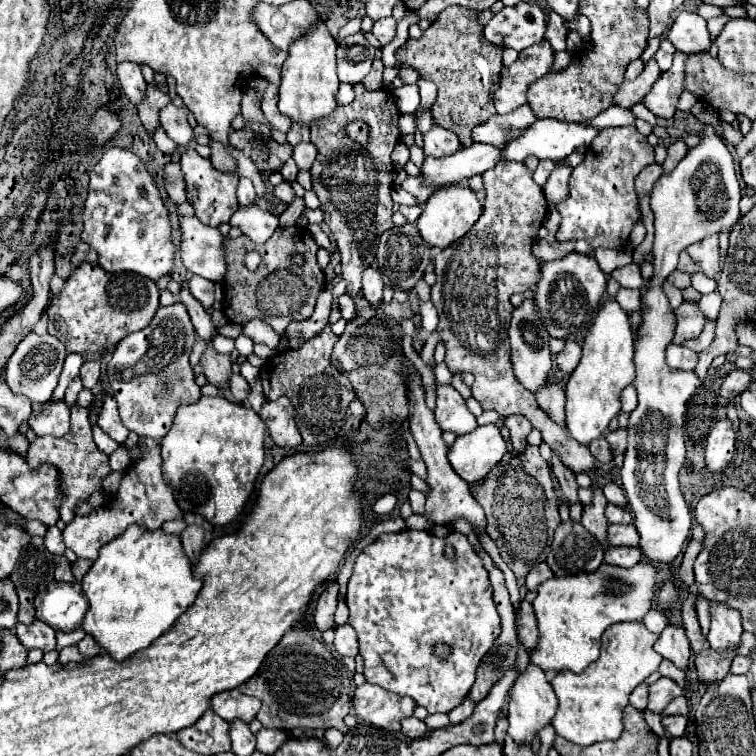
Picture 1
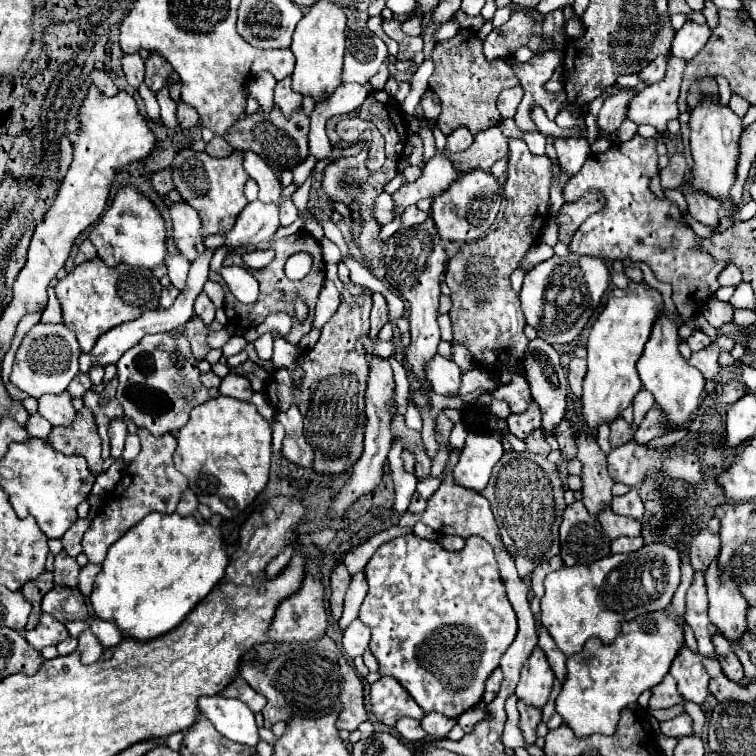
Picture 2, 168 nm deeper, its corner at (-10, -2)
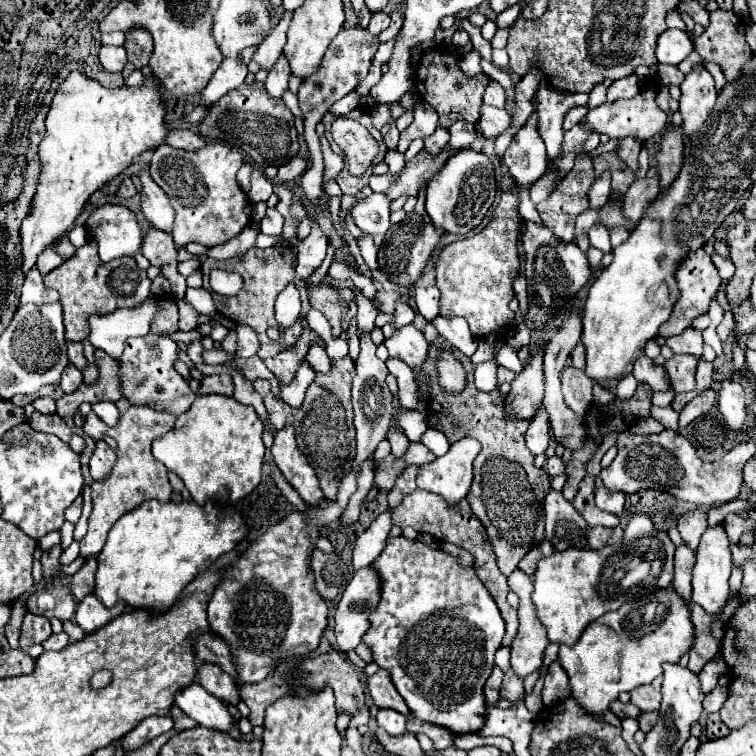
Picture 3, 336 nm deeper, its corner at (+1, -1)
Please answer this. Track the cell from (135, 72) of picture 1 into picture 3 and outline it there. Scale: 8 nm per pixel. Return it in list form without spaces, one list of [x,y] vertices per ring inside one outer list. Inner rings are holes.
[[[102,45],[100,47],[100,63],[104,69],[108,69],[110,73],[120,73],[126,65],[126,51],[124,47],[108,47]]]

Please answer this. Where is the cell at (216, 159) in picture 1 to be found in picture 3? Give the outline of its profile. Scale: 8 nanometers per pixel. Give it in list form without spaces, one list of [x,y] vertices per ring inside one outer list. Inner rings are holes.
[[[174,129],[174,131],[168,131],[164,143],[166,145],[172,145],[172,147],[182,147],[182,149],[188,149],[188,151],[190,149],[200,149],[200,147],[206,145],[206,141],[198,133],[190,131],[190,129]]]

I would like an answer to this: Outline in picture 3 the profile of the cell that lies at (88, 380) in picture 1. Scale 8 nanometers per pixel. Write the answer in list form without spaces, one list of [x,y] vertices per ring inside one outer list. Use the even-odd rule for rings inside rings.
[[[68,341],[66,345],[68,345],[68,351],[66,351],[66,355],[68,355],[68,361],[70,361],[74,367],[78,367],[78,369],[84,369],[84,367],[86,367],[86,359],[84,359],[84,353],[82,353],[82,343]]]

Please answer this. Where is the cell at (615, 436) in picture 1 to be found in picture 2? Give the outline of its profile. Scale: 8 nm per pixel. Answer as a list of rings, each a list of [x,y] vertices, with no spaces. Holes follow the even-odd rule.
[[[651,408],[651,410],[645,414],[641,426],[637,428],[633,440],[635,440],[637,444],[647,444],[649,440],[653,440],[653,438],[657,438],[657,436],[661,436],[661,434],[665,434],[665,432],[667,432],[667,426],[663,426],[663,424],[659,422],[659,410]]]

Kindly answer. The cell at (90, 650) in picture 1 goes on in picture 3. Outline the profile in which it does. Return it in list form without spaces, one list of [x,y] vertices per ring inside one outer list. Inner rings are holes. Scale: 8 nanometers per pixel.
[[[90,593],[90,595],[84,597],[84,601],[78,605],[78,609],[76,609],[76,613],[74,613],[74,619],[76,619],[76,623],[78,623],[86,633],[90,633],[90,631],[94,631],[94,629],[100,629],[102,625],[106,625],[106,623],[112,621],[114,617],[122,615],[124,609],[126,609],[124,601],[116,603],[112,609],[106,609],[106,607],[98,601],[98,597],[96,597],[94,593]]]

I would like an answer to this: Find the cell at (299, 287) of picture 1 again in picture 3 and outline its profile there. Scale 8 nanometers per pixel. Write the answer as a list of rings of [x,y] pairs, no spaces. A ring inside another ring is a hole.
[[[268,247],[268,249],[250,249],[246,255],[234,257],[234,259],[228,259],[228,261],[216,261],[216,259],[212,259],[212,257],[208,257],[208,259],[202,261],[202,271],[204,271],[204,277],[206,277],[206,279],[204,279],[204,285],[208,285],[208,275],[210,275],[212,269],[232,271],[232,273],[238,273],[238,275],[244,279],[244,285],[242,285],[240,293],[234,295],[232,299],[230,299],[230,297],[222,297],[222,295],[214,293],[212,289],[210,289],[210,295],[212,295],[214,303],[216,303],[216,309],[218,309],[222,315],[226,315],[228,319],[232,319],[232,321],[236,321],[236,323],[250,325],[250,327],[256,331],[258,341],[260,341],[260,349],[258,349],[258,357],[260,357],[260,359],[266,357],[266,355],[270,357],[272,353],[280,353],[280,345],[292,345],[292,341],[294,341],[296,337],[300,337],[300,333],[302,333],[302,321],[311,306],[309,304],[308,291],[306,291],[306,285],[304,285],[304,279],[294,281],[294,275],[296,275],[296,273],[294,273],[294,267],[296,267],[296,257],[292,255],[292,251],[290,251],[290,249],[274,249],[274,247]],[[292,281],[294,281],[296,289],[300,291],[302,301],[301,315],[296,319],[296,323],[294,323],[292,327],[282,329],[282,327],[278,325],[278,321],[274,319],[274,303],[276,303],[278,293],[280,293],[288,283],[292,283]],[[268,327],[278,327],[278,329],[280,329],[280,339],[278,339],[278,341],[268,339],[268,335],[266,335],[266,329],[268,329]]]

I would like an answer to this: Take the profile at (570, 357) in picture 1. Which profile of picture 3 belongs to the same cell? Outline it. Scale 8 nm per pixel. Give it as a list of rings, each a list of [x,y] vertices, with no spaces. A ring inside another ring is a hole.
[[[566,367],[562,373],[562,393],[566,405],[582,417],[592,403],[592,381],[584,371]]]

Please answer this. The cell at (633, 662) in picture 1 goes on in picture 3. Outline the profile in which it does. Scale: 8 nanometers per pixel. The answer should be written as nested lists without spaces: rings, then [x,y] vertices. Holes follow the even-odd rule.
[[[660,589],[654,597],[634,599],[624,603],[618,611],[606,613],[584,629],[576,645],[560,645],[558,663],[570,677],[572,695],[588,713],[602,713],[618,699],[622,691],[632,691],[640,685],[652,683],[662,673],[662,663],[678,663],[694,647],[694,623],[690,621],[690,603],[676,591]],[[650,605],[668,605],[666,615],[656,617]]]

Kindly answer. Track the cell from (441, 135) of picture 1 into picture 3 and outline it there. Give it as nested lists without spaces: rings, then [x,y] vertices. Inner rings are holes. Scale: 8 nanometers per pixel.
[[[456,121],[448,131],[450,131],[450,145],[452,145],[452,149],[470,147],[482,135],[476,129],[476,125],[468,123],[468,121]]]

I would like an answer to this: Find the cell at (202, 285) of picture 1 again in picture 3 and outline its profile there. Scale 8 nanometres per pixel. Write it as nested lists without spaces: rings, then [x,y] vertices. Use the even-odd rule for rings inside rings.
[[[178,301],[178,305],[180,305],[178,329],[180,331],[192,331],[198,325],[198,311],[188,301]]]

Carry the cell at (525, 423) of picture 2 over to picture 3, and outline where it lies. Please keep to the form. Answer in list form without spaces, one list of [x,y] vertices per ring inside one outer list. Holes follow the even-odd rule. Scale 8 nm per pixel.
[[[540,349],[530,365],[524,367],[520,375],[512,381],[512,391],[508,395],[508,417],[512,419],[530,419],[544,399],[544,367],[542,367],[544,349]]]

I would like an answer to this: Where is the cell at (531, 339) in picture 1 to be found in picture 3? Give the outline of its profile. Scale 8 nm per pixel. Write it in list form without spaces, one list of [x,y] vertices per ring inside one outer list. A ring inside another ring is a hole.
[[[540,407],[530,421],[528,433],[526,433],[526,447],[532,451],[532,455],[540,455],[548,449],[550,443],[550,421],[546,415],[546,409]]]

